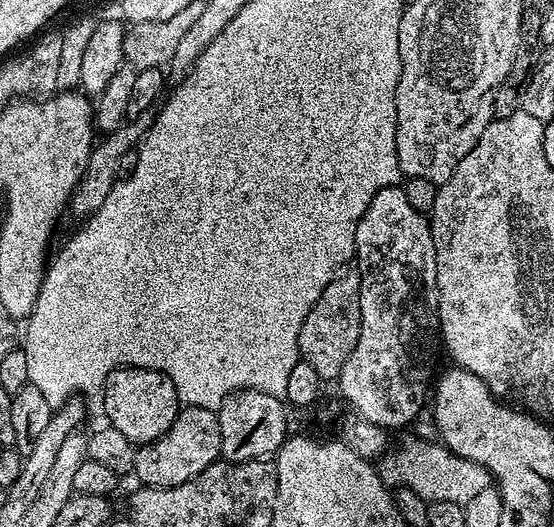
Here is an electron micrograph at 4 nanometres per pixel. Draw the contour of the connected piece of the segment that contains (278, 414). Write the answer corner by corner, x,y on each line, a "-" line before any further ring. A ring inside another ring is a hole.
244,389
229,394
216,411
222,437
221,457
227,462
247,462
277,455
288,437
285,409
283,399
268,396
268,392

